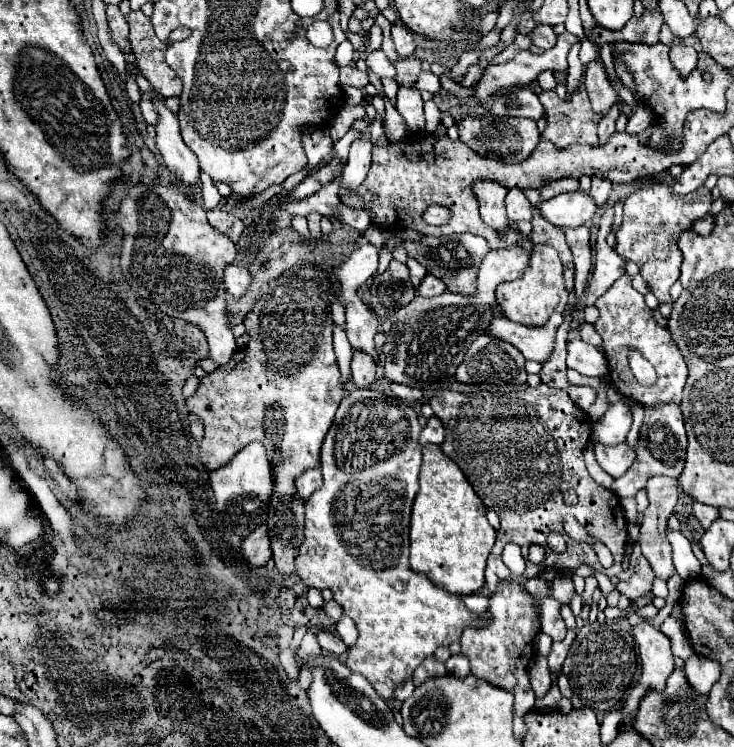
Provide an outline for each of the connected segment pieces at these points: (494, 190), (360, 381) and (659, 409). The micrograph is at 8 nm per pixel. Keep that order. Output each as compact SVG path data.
M478 181L474 185L474 193L480 203L480 217L488 225L498 225L498 217L502 217L502 213L506 213L504 197L506 197L508 189L498 183L492 183L492 181Z
M356 351L352 355L352 381L356 387L368 387L376 377L376 363L368 353Z
M654 405L644 407L644 423L642 423L642 437L638 441L636 461L634 465L618 479L614 479L610 491L614 491L618 497L634 497L638 489L646 487L646 481L654 475L666 475L678 479L684 461L686 461L686 429L684 429L684 417L680 405Z

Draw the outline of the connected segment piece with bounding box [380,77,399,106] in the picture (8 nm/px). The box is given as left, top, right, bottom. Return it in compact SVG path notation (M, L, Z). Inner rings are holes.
M383 77L380 79L384 88L385 95L390 100L390 102L395 106L396 95L398 91L398 84L394 79Z

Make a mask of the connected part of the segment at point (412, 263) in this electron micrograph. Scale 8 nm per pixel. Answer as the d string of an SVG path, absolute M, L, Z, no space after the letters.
M408 259L406 267L410 267L410 281L412 281L412 285L418 287L420 281L422 281L422 277L426 275L426 269L416 259Z

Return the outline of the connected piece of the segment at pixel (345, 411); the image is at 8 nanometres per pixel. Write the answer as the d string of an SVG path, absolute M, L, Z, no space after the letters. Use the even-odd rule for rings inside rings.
M354 389L350 393L346 393L346 397L342 399L338 411L336 411L336 417L334 417L334 423L322 443L322 453L320 453L320 469L322 469L322 475L324 475L324 485L314 491L310 495L310 499L306 501L306 523L304 523L304 541L302 545L298 547L298 557L296 557L296 573L298 577L308 585L308 587L316 587L316 589L330 589L334 593L334 601L342 607L344 615L348 615L350 619L354 619L358 631L360 631L360 637L356 641L356 645L350 647L348 651L348 657L346 657L346 667L352 671L352 673L360 673L362 677L366 677L370 681L370 685L376 689L376 693L382 697L382 699L392 699L394 695L394 689L404 683L408 677L412 677L414 669L428 657L436 651L436 647L442 647L442 645L452 645L454 641L460 639L462 635L462 629L466 627L480 627L480 625L486 625L490 623L490 611L484 611L484 613L470 613L468 607L464 605L464 601L460 599L460 595L454 595L438 585L434 585L432 581L428 581L426 575L418 575L410 569L408 565L408 549L410 549L410 541L408 541L408 531L410 531L410 513L412 513L412 503L414 503L414 497L420 489L420 483L418 483L418 473L420 473L420 465L422 465L422 447L418 443L418 435L420 435L422 427L416 419L416 411L408 405L408 403L402 403L400 399L396 397L388 397L388 395L382 395L378 391L372 391L372 389Z

